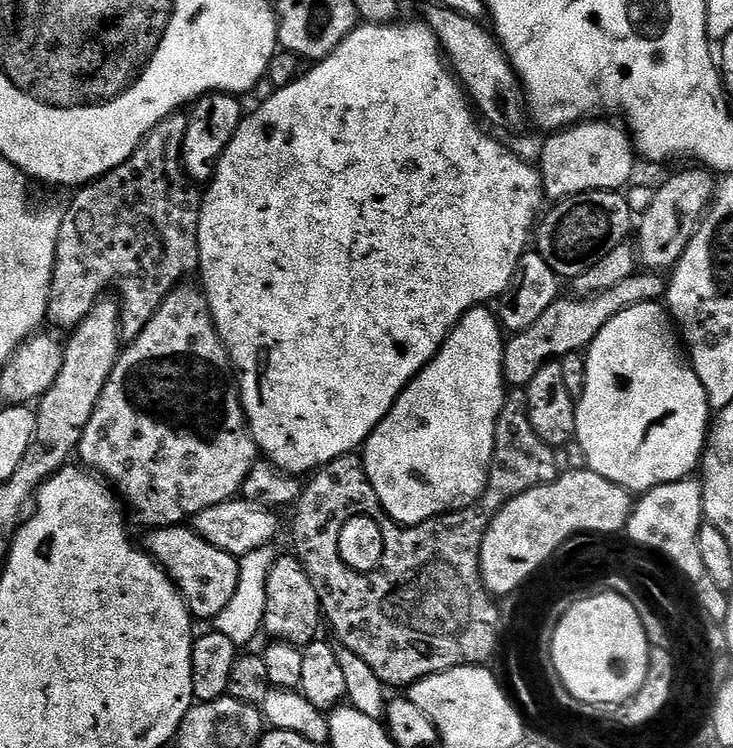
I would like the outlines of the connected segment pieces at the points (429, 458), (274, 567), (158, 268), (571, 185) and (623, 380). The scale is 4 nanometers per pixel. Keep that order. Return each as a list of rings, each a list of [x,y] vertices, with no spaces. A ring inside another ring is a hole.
[[[488,306],[471,308],[454,325],[434,359],[404,387],[404,393],[386,418],[364,441],[362,459],[368,481],[391,520],[405,526],[421,524],[443,512],[470,506],[484,493],[496,445],[496,423],[506,399],[505,343],[506,336],[495,311]]]
[[[277,555],[276,561],[270,566],[270,578],[266,582],[266,614],[264,615],[265,633],[272,635],[273,641],[282,644],[294,644],[303,650],[321,635],[322,613],[318,590],[314,590],[314,582],[306,574],[302,562],[295,555]]]
[[[173,114],[167,116],[114,170],[105,176],[83,185],[69,204],[58,231],[56,261],[53,266],[53,280],[50,282],[47,323],[61,324],[71,330],[90,314],[90,310],[111,286],[112,280],[120,280],[120,335],[125,341],[132,341],[146,322],[154,318],[158,306],[178,285],[185,283],[188,276],[200,267],[198,246],[198,222],[200,221],[201,185],[195,184],[182,166],[182,142],[186,140],[188,116]]]
[[[592,118],[549,135],[552,137],[545,142],[538,163],[542,192],[547,199],[549,196],[549,201],[555,202],[583,192],[614,192],[629,183],[627,180],[638,161],[632,137],[619,123],[607,124],[604,120],[607,119]]]
[[[663,303],[639,304],[622,310],[613,320],[606,322],[606,326],[602,326],[602,330],[594,338],[594,342],[588,345],[586,349],[586,390],[578,398],[576,406],[576,435],[574,437],[581,444],[582,450],[585,451],[586,462],[588,463],[587,471],[598,474],[633,494],[643,494],[663,484],[687,480],[695,473],[692,471],[695,468],[697,471],[702,464],[704,446],[710,431],[710,416],[708,420],[708,415],[710,415],[710,409],[706,390],[702,386],[698,374],[692,369],[689,357],[682,347],[681,337],[674,327],[674,321],[666,311]]]

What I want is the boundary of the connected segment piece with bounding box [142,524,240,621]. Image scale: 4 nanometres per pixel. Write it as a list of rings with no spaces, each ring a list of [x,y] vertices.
[[[175,524],[169,528],[153,528],[147,535],[142,540],[143,551],[154,557],[160,569],[176,583],[188,611],[197,620],[215,621],[216,616],[226,610],[230,598],[234,598],[234,590],[238,590],[239,559],[226,554],[226,550],[218,550],[218,546],[210,546],[191,526]]]

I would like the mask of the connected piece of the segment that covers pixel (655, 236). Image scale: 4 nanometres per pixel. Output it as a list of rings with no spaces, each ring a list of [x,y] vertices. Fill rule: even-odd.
[[[692,166],[685,172],[676,172],[661,188],[654,191],[654,202],[639,213],[638,227],[634,232],[634,247],[641,265],[648,270],[671,270],[682,258],[696,226],[708,210],[716,195],[717,177],[703,166]],[[636,236],[636,240],[635,240]]]

